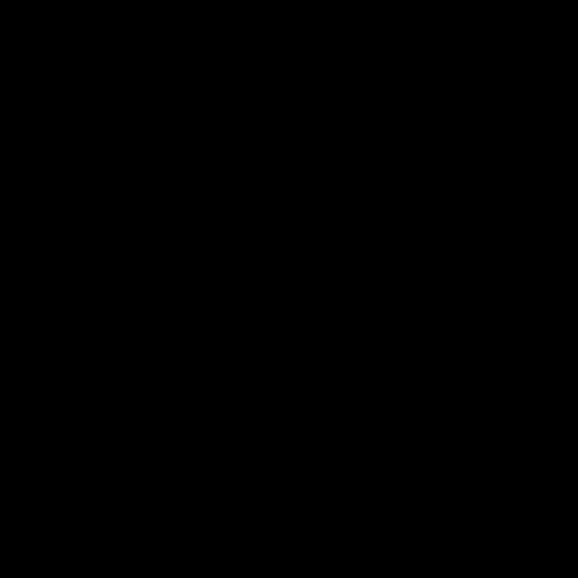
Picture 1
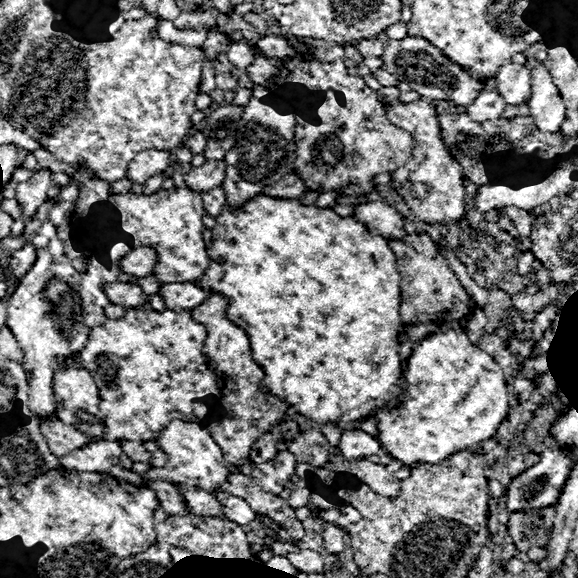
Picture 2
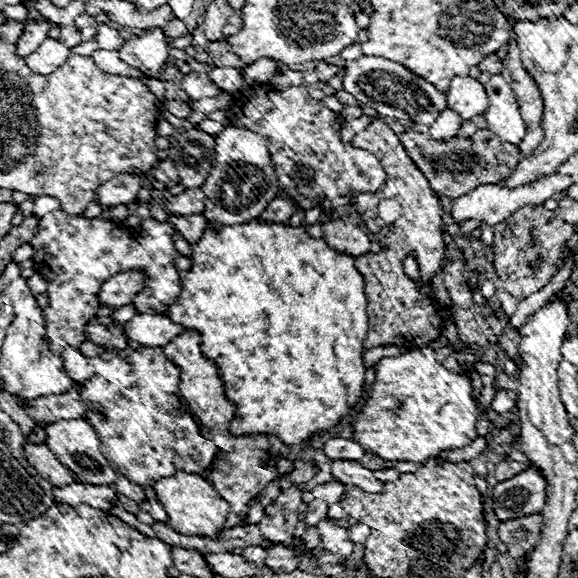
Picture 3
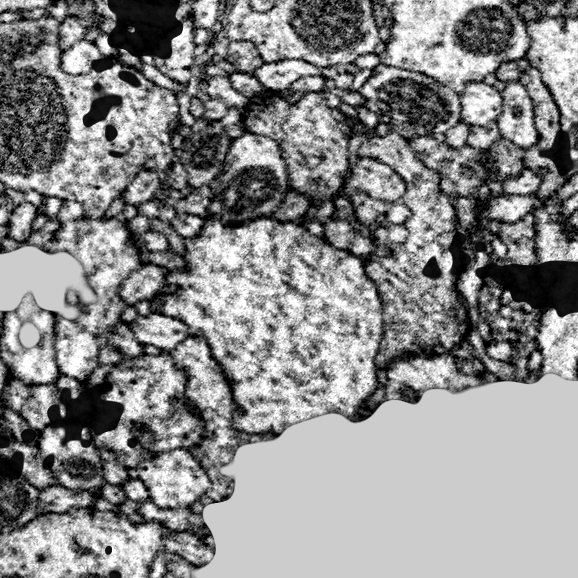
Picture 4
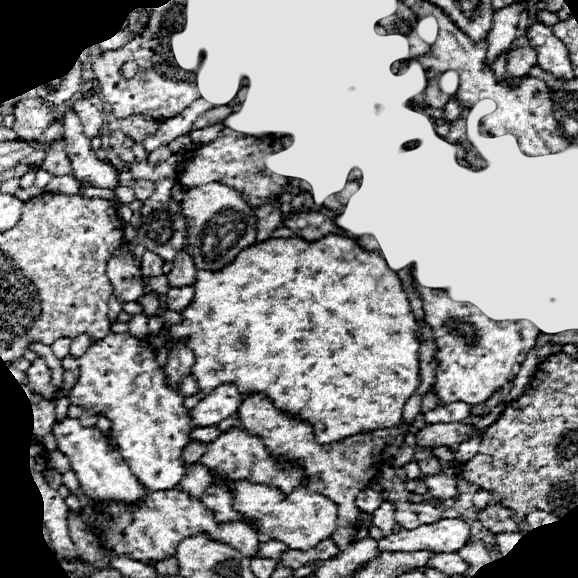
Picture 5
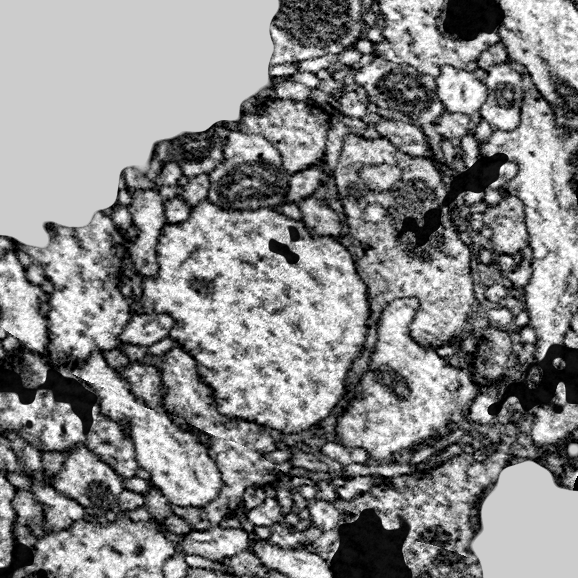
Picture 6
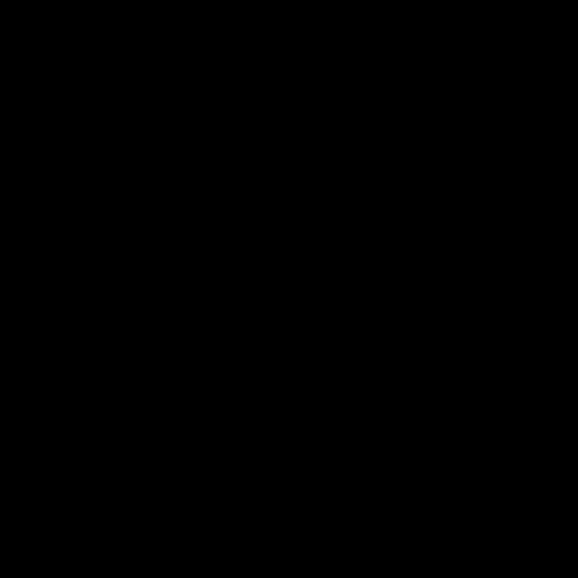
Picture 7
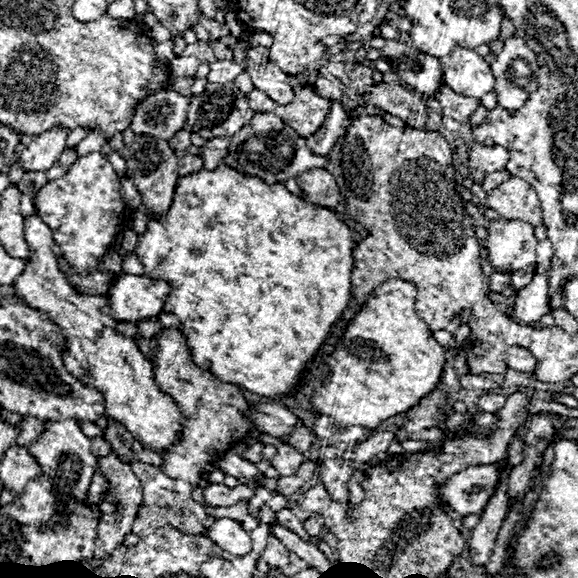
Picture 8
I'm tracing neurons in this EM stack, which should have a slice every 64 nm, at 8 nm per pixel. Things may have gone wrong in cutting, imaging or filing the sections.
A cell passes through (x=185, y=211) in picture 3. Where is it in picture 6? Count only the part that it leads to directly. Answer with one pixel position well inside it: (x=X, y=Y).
(x=197, y=190)

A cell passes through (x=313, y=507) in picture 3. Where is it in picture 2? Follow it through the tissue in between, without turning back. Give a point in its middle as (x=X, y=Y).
(x=300, y=496)

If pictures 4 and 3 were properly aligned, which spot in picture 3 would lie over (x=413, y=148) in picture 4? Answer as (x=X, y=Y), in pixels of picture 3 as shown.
(x=402, y=141)

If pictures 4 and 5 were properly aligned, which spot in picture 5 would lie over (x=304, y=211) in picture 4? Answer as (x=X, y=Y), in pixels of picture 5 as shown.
(x=275, y=227)

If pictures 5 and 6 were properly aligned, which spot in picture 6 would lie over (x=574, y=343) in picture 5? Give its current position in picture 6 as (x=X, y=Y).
(x=489, y=459)

